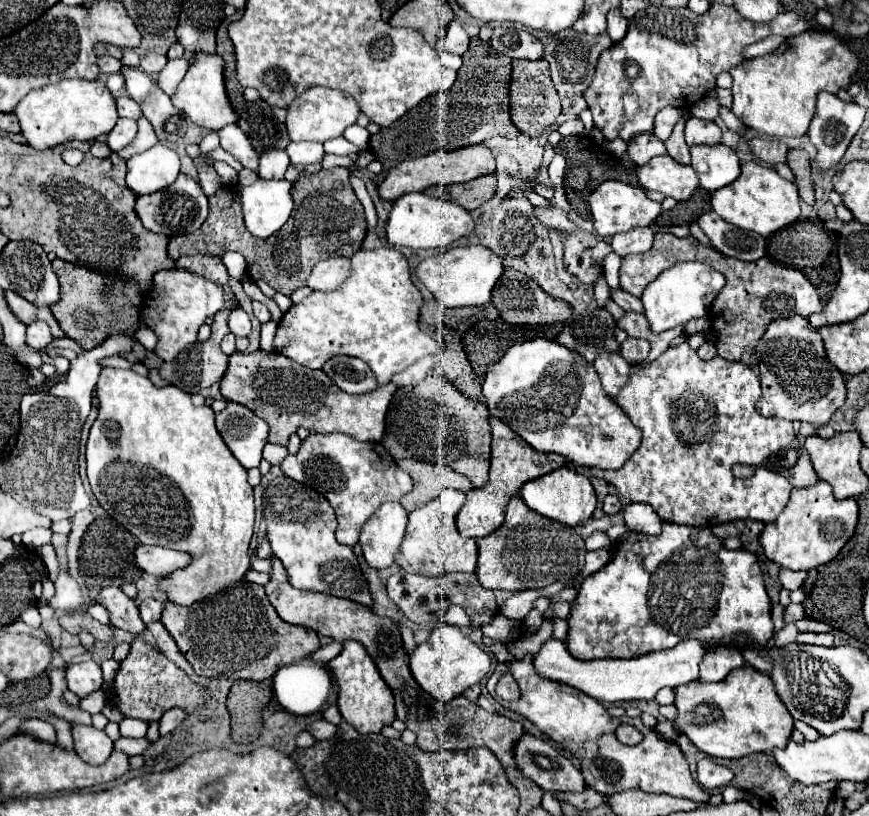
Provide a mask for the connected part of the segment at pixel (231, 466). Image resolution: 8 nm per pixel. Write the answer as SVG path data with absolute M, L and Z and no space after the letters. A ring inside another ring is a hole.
M110 367L102 369L98 385L96 385L96 395L98 395L98 401L100 401L98 417L96 417L96 421L90 429L88 443L86 443L86 475L88 475L94 497L98 499L98 503L108 511L108 515L114 521L124 525L134 535L134 539L138 543L160 545L160 547L184 551L192 557L190 565L164 577L158 583L158 589L166 593L166 601L172 601L172 603L182 605L182 607L190 607L192 603L198 603L206 597L212 597L212 595L228 589L236 581L240 581L246 575L246 571L250 569L248 545L250 545L252 529L254 529L254 495L252 495L252 487L246 481L246 469L238 463L238 459L234 459L234 455L230 453L230 449L226 447L224 439L220 437L220 433L214 425L214 411L210 407L194 407L192 401L190 401L190 395L186 395L178 387L174 387L174 385L156 387L148 377L138 375L132 369L110 369Z

